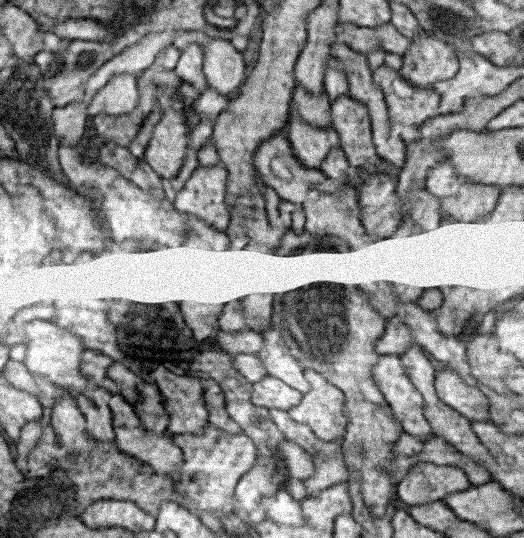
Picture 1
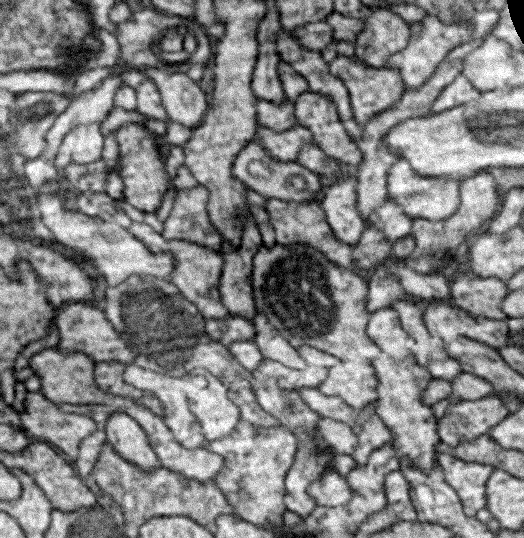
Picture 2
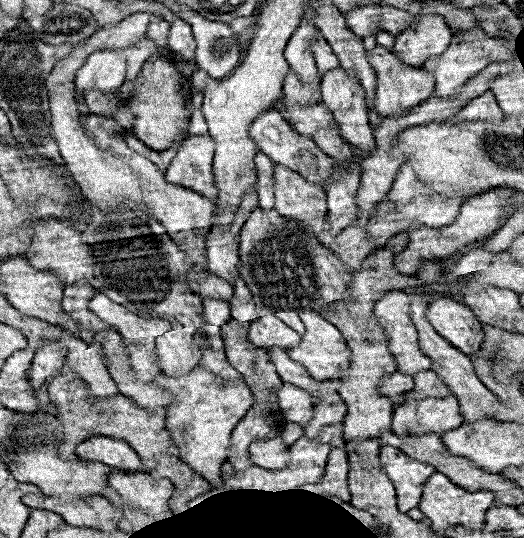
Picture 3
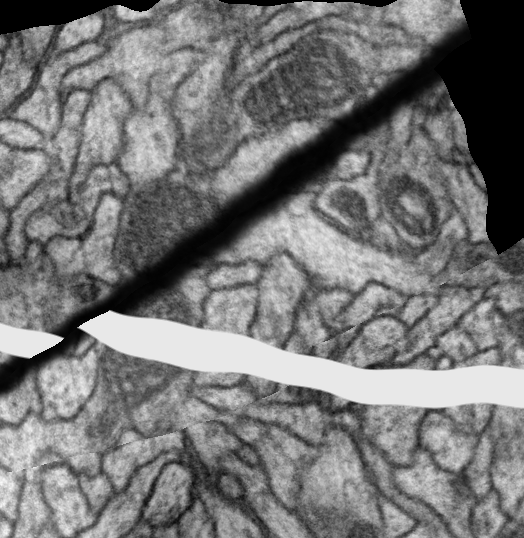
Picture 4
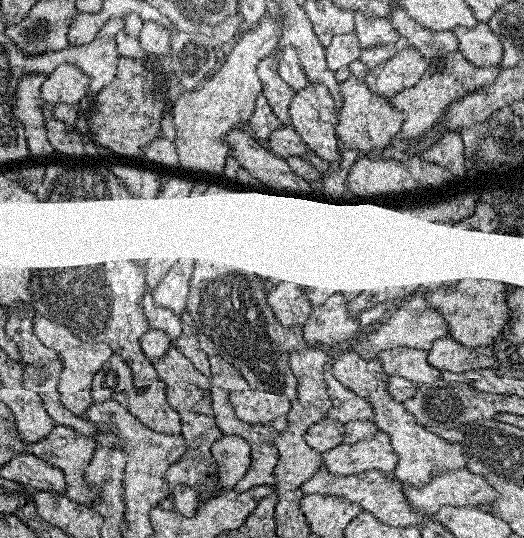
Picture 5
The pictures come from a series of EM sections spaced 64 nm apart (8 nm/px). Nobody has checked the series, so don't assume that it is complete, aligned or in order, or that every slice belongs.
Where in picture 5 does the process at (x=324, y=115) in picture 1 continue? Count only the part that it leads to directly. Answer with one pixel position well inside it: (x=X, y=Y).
(x=265, y=122)

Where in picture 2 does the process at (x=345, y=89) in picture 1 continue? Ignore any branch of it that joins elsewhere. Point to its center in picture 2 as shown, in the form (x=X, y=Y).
(x=295, y=84)

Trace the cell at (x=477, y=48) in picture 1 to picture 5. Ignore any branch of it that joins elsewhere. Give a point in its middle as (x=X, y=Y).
(x=481, y=47)

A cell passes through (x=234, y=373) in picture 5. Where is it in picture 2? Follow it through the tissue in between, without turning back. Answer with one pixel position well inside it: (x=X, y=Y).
(x=352, y=378)

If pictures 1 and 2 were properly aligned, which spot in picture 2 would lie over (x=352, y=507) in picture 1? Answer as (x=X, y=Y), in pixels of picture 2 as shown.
(x=398, y=462)

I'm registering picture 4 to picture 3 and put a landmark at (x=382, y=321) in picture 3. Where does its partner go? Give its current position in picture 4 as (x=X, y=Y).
(x=115, y=439)

